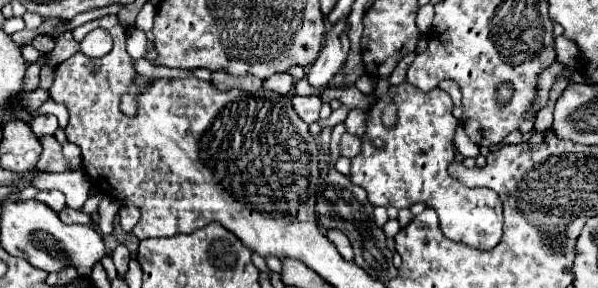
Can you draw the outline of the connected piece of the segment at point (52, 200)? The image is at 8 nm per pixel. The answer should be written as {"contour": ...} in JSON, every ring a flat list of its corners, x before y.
{"contour":[[43,190,37,194,37,200,41,200,43,204,47,204,51,210,61,212,67,204,65,204,65,196,59,190]]}

